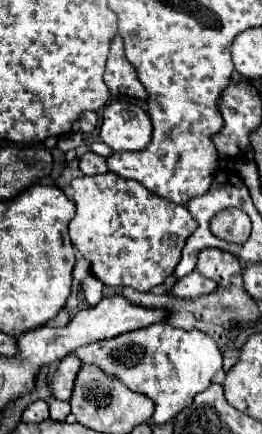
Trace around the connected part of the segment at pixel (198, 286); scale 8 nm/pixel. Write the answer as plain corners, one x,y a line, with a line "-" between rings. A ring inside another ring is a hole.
192,271
190,275
178,279
178,283
172,287
172,295
180,299
196,299
200,295
208,295
216,289
218,285
212,283
212,279
202,277
198,271

